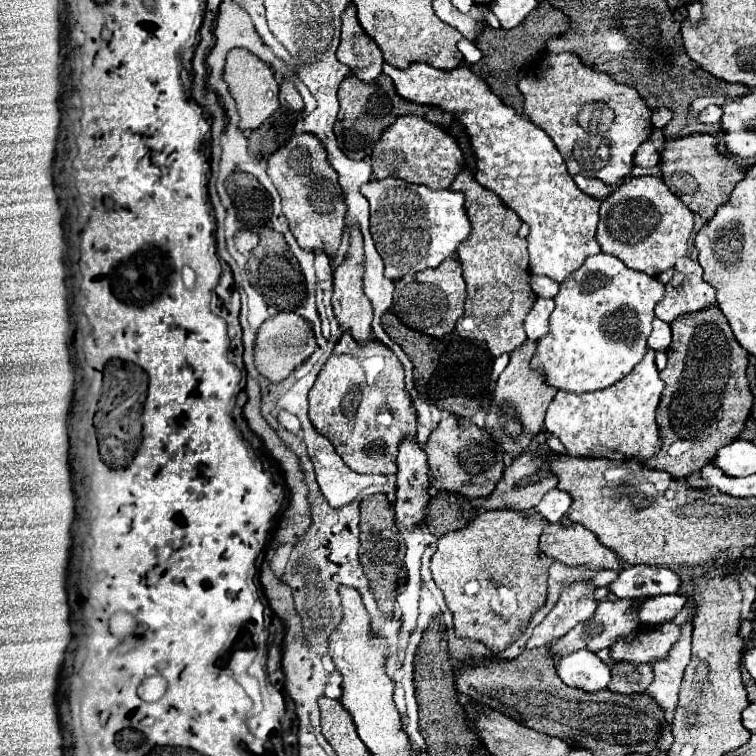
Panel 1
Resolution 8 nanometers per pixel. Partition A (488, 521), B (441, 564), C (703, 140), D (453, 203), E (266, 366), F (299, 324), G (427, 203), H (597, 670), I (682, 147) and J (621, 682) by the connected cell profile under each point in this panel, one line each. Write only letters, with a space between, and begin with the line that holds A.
A B
C I
D G
E F
H
J

